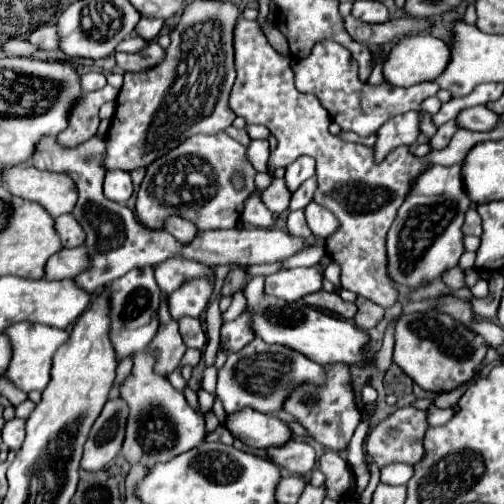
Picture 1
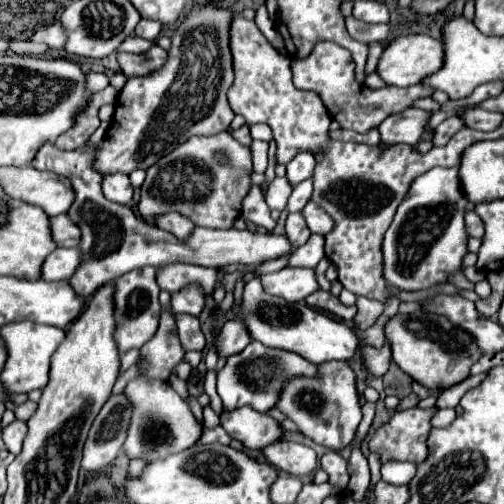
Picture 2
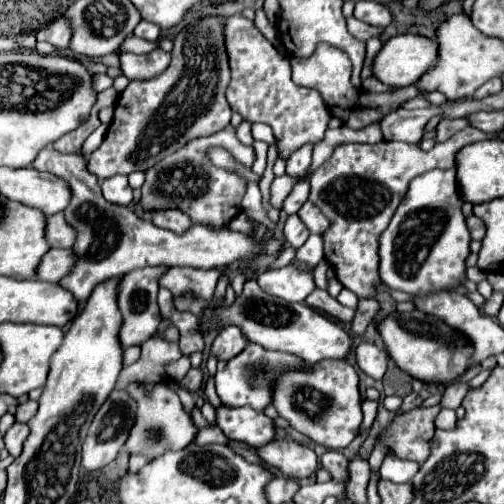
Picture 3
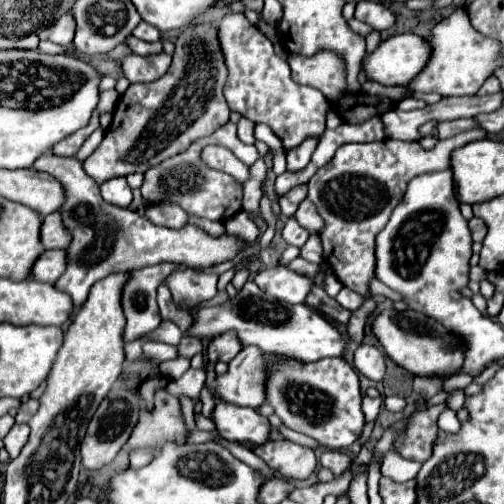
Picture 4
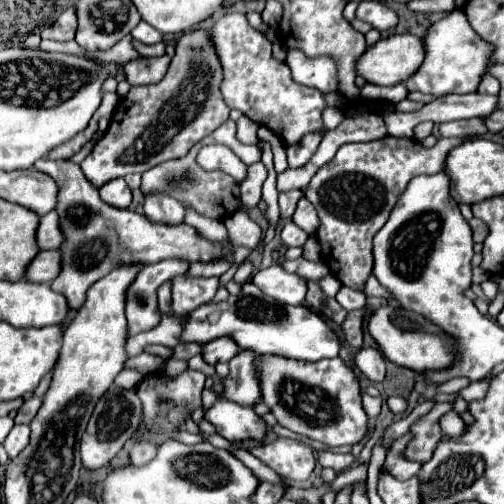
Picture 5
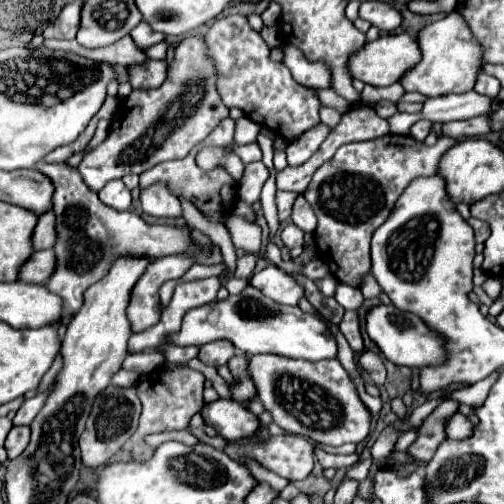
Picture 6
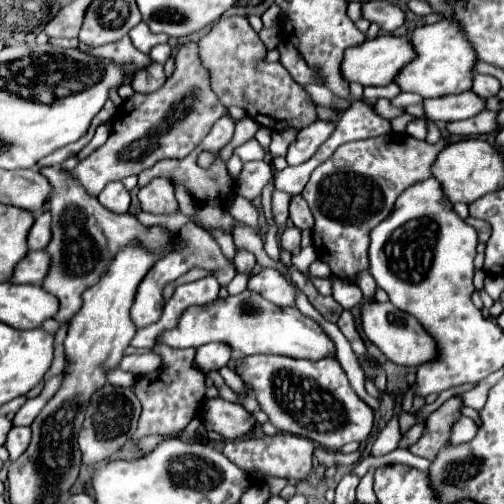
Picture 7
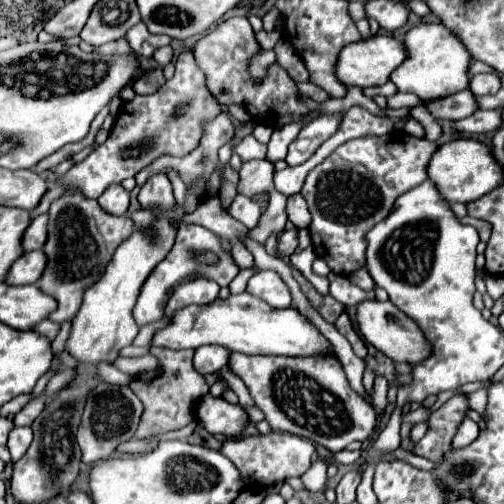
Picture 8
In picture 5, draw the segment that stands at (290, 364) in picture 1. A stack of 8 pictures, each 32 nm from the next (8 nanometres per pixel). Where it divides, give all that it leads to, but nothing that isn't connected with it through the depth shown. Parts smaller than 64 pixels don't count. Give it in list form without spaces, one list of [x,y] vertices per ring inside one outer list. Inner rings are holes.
[[[238,352],[230,362],[230,374],[222,378],[224,398],[240,406],[256,406],[260,398],[260,382],[256,376],[256,352]]]

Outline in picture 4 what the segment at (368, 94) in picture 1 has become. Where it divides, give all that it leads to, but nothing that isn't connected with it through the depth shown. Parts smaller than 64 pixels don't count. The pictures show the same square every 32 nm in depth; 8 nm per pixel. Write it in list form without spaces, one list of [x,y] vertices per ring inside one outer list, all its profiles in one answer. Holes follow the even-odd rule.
[[[320,50],[320,52],[316,52],[316,56],[310,56],[310,58],[290,54],[288,64],[292,68],[292,80],[296,80],[296,84],[320,90],[326,96],[326,100],[330,102],[330,106],[340,114],[340,118],[350,124],[360,124],[364,120],[370,120],[372,116],[382,116],[384,112],[392,110],[396,106],[396,102],[386,96],[368,96],[364,92],[350,92],[348,84],[346,84],[346,62],[338,52]]]

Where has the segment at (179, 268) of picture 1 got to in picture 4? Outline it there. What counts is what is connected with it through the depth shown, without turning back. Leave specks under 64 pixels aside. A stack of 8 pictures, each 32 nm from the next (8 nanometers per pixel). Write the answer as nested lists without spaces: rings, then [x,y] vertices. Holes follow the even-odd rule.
[[[193,269],[174,270],[164,284],[170,288],[176,304],[186,304],[184,308],[192,308],[204,300],[210,300],[217,294],[218,276],[195,272]]]

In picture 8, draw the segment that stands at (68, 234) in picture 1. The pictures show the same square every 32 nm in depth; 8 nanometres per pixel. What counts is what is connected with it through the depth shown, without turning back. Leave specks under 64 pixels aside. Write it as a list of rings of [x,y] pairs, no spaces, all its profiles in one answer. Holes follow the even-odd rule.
[[[40,214],[32,220],[32,224],[28,226],[26,234],[24,234],[24,250],[32,252],[32,250],[40,250],[44,246],[44,240],[48,238],[48,214]]]

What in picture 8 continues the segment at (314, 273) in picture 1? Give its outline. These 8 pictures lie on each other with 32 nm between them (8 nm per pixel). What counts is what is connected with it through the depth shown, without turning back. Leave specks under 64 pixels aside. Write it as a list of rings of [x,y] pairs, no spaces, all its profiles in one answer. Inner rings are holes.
[[[260,270],[248,280],[248,292],[254,296],[260,296],[274,308],[288,308],[292,306],[292,294],[290,288],[284,284],[284,280],[274,270]]]

